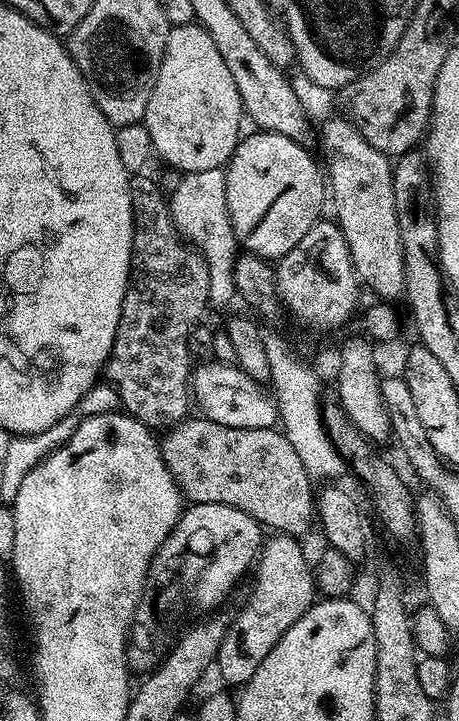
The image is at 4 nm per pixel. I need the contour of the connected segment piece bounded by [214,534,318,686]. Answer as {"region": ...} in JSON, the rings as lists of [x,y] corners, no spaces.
{"region":[[[272,534],[263,541],[254,564],[256,581],[248,592],[248,601],[240,608],[240,613],[231,617],[228,633],[220,643],[214,661],[220,667],[220,676],[228,684],[243,686],[262,666],[262,658],[274,650],[278,638],[294,624],[307,608],[311,608],[318,596],[314,579],[314,568],[303,557],[303,546],[295,536]]]}

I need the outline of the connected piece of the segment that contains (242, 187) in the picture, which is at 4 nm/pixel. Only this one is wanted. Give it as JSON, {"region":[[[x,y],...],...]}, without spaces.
{"region":[[[278,132],[253,133],[241,139],[226,165],[229,214],[239,243],[249,253],[276,262],[294,250],[310,226],[321,219],[320,207],[324,200],[326,204],[326,180],[321,165],[316,165],[299,139]]]}

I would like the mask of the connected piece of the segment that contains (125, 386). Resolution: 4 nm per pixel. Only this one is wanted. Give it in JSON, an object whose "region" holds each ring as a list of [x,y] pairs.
{"region":[[[148,174],[137,175],[132,180],[132,222],[132,274],[128,277],[114,346],[103,375],[120,396],[123,411],[137,416],[153,430],[167,430],[189,419],[188,407],[194,404],[191,385],[194,357],[188,349],[188,339],[197,324],[205,319],[204,311],[209,311],[211,270],[204,253],[177,228],[169,208],[169,197]]]}

